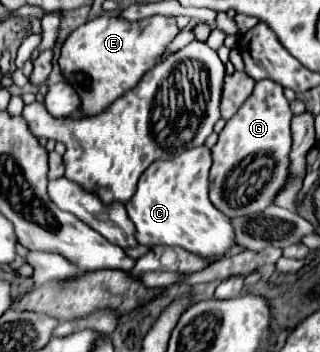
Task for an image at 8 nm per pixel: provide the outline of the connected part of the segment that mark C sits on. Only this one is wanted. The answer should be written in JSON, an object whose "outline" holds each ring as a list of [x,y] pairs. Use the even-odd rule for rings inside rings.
{"outline":[[[198,146],[182,152],[172,160],[152,162],[138,180],[136,194],[126,202],[128,218],[136,228],[138,244],[180,246],[206,260],[222,258],[234,242],[232,220],[226,218],[208,200],[208,170],[212,166],[210,148]]]}

